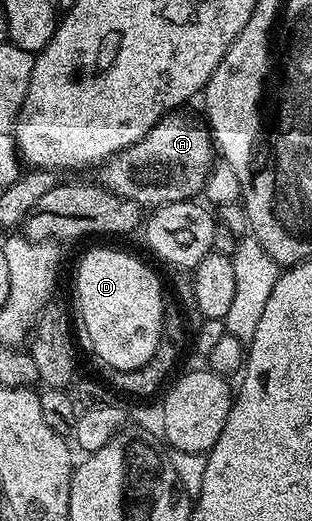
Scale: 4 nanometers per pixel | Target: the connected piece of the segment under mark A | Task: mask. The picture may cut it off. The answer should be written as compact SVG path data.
M182 114L163 115L159 123L152 125L152 129L148 129L148 133L140 137L140 141L110 156L101 164L102 172L99 173L97 182L121 199L132 201L142 209L162 207L166 203L185 203L201 196L206 190L210 169L216 162L216 148L209 126L201 118L193 119L190 115Z

